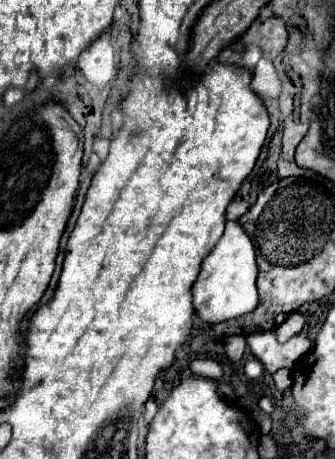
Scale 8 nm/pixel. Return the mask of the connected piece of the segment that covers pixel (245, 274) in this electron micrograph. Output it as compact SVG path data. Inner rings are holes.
M227 220L225 234L211 250L211 254L203 260L201 272L193 284L193 306L197 316L215 326L219 322L243 316L257 308L259 292L257 292L257 262L255 262L255 248L245 230L239 222Z

